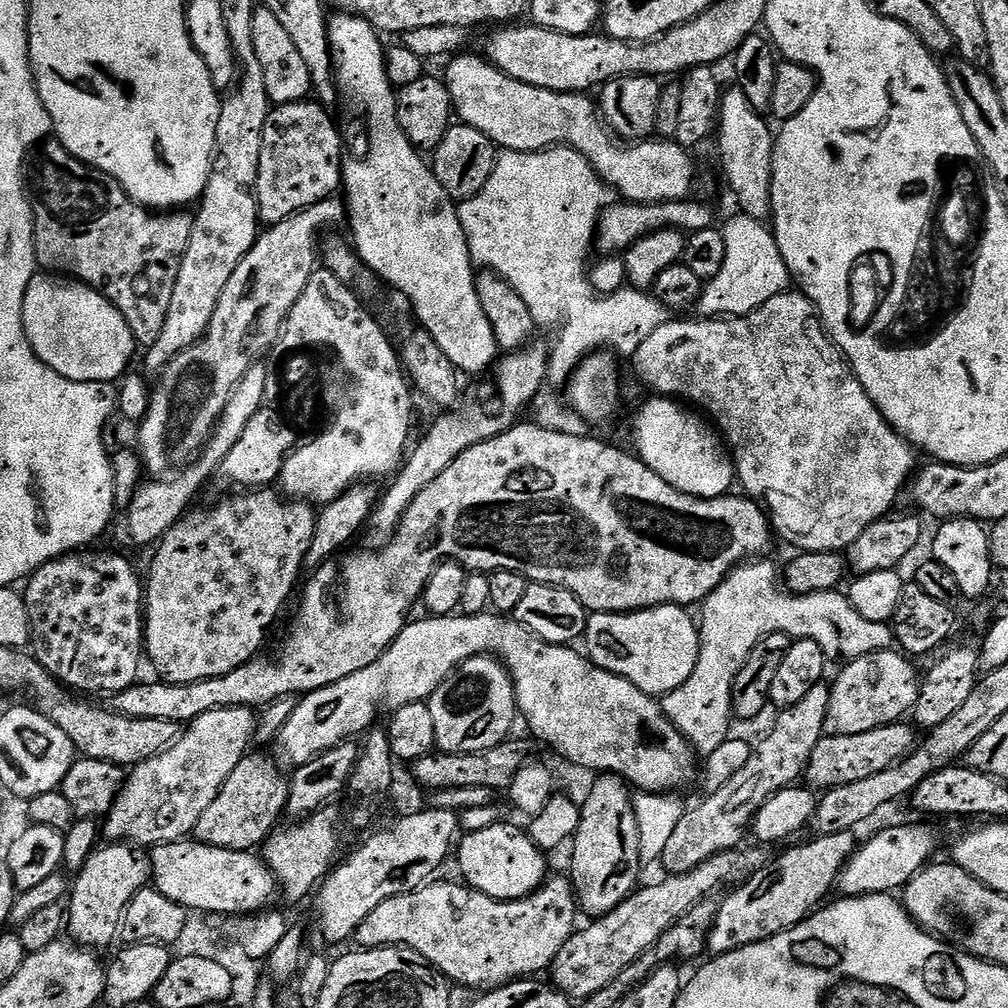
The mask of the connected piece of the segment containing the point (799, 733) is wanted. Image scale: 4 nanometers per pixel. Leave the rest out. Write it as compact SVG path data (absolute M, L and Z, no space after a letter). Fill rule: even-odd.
M821 682L798 702L798 706L790 706L779 713L780 716L772 724L772 729L761 738L749 751L746 766L722 786L722 790L707 793L701 804L696 804L685 811L681 822L673 831L669 843L663 851L661 867L669 875L688 873L698 868L702 862L720 852L737 849L742 838L751 827L752 820L758 810L770 796L774 796L784 788L791 788L796 780L805 775L810 754L814 754L814 746L826 735L826 710L830 706L831 687Z

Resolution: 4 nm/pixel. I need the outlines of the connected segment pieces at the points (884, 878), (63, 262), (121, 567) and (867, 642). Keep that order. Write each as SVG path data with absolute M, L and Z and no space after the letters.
M900 824L897 828L884 828L877 836L857 847L847 866L840 872L838 892L841 897L896 894L909 884L933 859L936 836L918 824Z
M58 142L48 143L41 143L31 153L26 168L32 244L36 247L35 263L40 263L44 267L41 269L49 273L67 274L79 283L87 284L95 292L100 292L120 312L137 345L144 350L152 348L154 342L158 342L158 334L162 334L162 326L166 326L166 310L170 308L174 282L190 242L193 217L184 210L157 214L133 204L119 184L105 182L99 175L93 174L80 161L73 159Z
M84 550L79 554L69 554L62 556L58 560L52 560L48 564L43 564L38 571L32 573L26 581L26 587L23 589L22 595L26 602L26 610L30 618L30 626L32 627L32 639L30 641L31 651L36 657L36 661L47 670L55 680L60 681L65 688L76 694L84 694L80 692L89 692L92 696L111 697L117 692L126 690L131 684L137 683L140 672L140 660L142 664L142 653L144 652L144 610L142 605L146 600L146 592L142 587L142 580L136 577L136 572L132 569L132 564L128 560L123 560L120 556L115 556L112 552L88 552L92 550Z
M760 558L755 562L745 562L716 587L702 602L704 613L698 616L700 629L700 653L698 662L694 666L694 674L678 686L678 690L668 692L662 697L664 716L674 725L692 745L693 749L701 757L708 757L729 739L728 727L734 724L732 714L732 691L734 682L746 666L750 654L770 634L781 632L792 637L793 640L809 640L818 642L822 646L825 657L829 661L836 660L841 656L841 661L857 660L866 654L875 652L887 652L893 647L894 633L887 623L879 624L862 618L858 610L851 604L849 597L843 591L815 592L809 596L793 596L791 592L782 587L778 579L778 568L767 564L767 559Z

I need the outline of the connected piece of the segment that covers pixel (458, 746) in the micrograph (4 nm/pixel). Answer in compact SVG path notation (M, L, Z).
M471 656L469 660L456 665L445 680L426 701L430 719L434 722L436 748L441 752L481 752L498 746L509 739L512 723L518 720L516 691L508 669L495 656Z

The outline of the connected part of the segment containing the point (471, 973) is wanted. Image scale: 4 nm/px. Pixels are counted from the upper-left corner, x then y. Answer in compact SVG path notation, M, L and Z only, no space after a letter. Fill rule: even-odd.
M549 875L536 891L520 900L495 900L463 883L447 884L446 881L439 880L423 884L413 892L390 898L376 910L370 910L366 922L358 926L355 943L360 943L357 945L361 949L406 947L417 952L441 977L447 978L453 985L456 983L456 986L464 990L491 990L514 980L547 973L558 950L562 950L572 933L577 931L578 901L567 875Z

